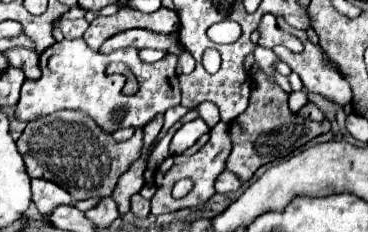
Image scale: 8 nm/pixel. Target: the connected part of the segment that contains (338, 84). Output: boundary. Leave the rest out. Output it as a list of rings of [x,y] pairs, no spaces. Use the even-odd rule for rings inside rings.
[[[282,16],[277,17],[277,23],[286,32],[296,34],[302,40],[302,44],[304,44],[304,52],[302,54],[294,54],[294,52],[290,52],[284,46],[276,46],[274,48],[276,56],[282,62],[286,62],[292,68],[292,72],[296,72],[302,78],[304,88],[308,92],[318,92],[318,94],[322,94],[322,96],[326,96],[326,98],[342,104],[342,106],[350,104],[352,90],[348,88],[348,82],[344,80],[344,76],[340,76],[332,68],[324,66],[324,62],[322,62],[322,48],[312,44],[308,40],[306,32],[288,26]]]

